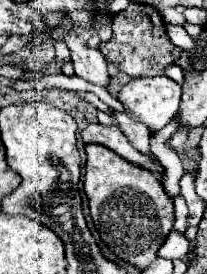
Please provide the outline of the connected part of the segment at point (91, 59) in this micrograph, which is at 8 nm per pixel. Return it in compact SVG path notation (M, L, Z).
M46 16L46 24L50 28L58 28L64 36L66 46L70 48L72 56L72 66L76 70L76 76L106 88L108 84L108 70L106 70L106 58L96 50L86 44L86 40L62 20L62 16Z

